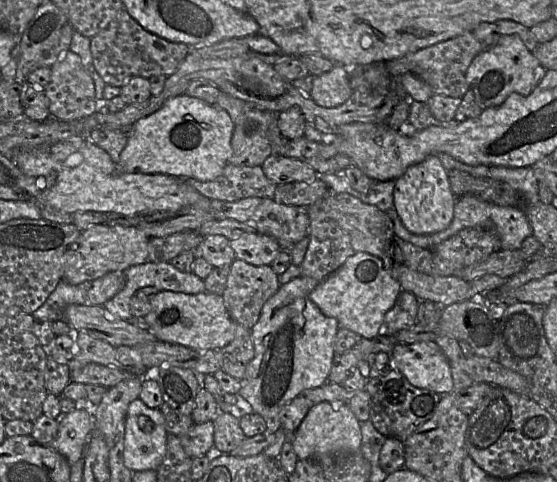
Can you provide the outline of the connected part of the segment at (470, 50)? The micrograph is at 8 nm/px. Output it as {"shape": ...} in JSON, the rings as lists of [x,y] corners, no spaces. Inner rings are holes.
{"shape":[[[513,20],[483,22],[473,30],[455,38],[387,61],[385,66],[393,77],[400,77],[405,73],[415,74],[430,86],[434,95],[439,94],[453,98],[463,98],[471,89],[467,82],[467,70],[473,59],[481,52],[492,47],[502,36],[513,34],[518,35],[530,51],[534,51],[539,45],[530,28],[521,23]]]}

